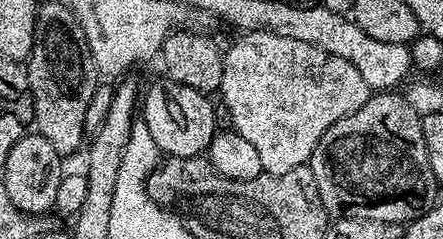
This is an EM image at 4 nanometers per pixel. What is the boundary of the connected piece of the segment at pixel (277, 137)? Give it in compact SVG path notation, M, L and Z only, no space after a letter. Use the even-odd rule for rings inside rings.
M266 29L246 31L239 37L242 38L230 50L227 48L222 58L224 79L220 95L232 115L232 129L256 147L267 173L292 171L307 164L324 131L328 131L332 123L352 115L352 111L360 111L372 95L360 71L356 71L348 59L340 59L340 55L332 55L312 43L288 39Z

